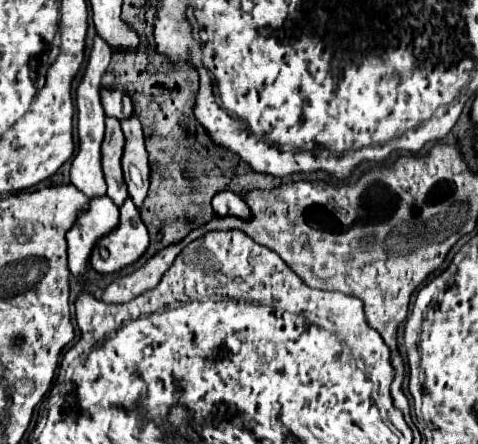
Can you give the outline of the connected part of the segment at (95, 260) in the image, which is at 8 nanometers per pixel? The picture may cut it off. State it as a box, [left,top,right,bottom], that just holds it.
[91,198,149,274]

